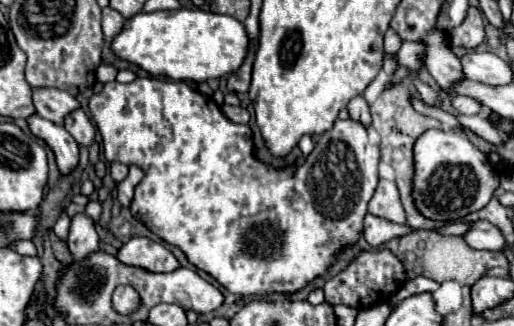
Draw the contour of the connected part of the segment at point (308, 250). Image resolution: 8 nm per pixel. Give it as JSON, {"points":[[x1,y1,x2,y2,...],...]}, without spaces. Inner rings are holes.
{"points":[[138,77,132,83,118,83,112,81,108,85,102,87,100,93,92,95,90,103,90,117,96,123,100,135,102,135,102,143,104,143,104,157,106,161,120,161,126,165,138,165,140,169,144,169,144,179,138,183,136,191,134,191,134,199,130,203,130,213,142,221,152,233,156,233,158,237,162,237,166,243,172,243,176,247,180,247,188,261,194,263,198,269,204,269,206,273,210,273,218,283,222,283,230,293,236,295,266,295,266,293,294,293,298,289,302,289,308,281,312,281,318,275,324,275,328,265,332,263,336,251,344,245,350,245,358,239,360,231,362,231,362,221,364,215,368,213,368,201,372,197,372,189,376,189,378,185,378,159,380,159,380,149,378,145,370,145,368,139,368,129,360,123,360,121,352,121,352,119,336,119,334,129,330,129,328,133,320,135,316,141,316,149,312,151,312,155,308,157,308,161,296,165,296,167,288,167,288,169,272,169,266,167,262,163,258,163,252,155,252,131,248,125,238,125,232,123,230,119,224,117,224,113,220,111,220,107,214,103,212,97,202,95,200,91,188,87,184,81,164,81,164,79,154,79,154,77],[270,227,280,231,280,245,268,245,270,251,266,253,250,253,250,241,248,241,248,233,258,229,260,231,268,231]]}

